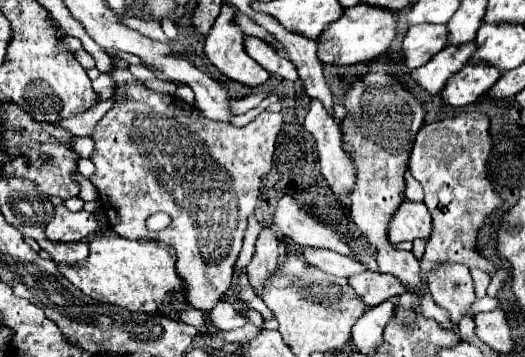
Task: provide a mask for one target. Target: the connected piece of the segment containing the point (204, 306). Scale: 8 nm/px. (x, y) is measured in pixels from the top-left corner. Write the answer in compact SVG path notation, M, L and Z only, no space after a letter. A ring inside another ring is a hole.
M116 58L112 60L116 68L110 76L126 84L116 90L116 104L96 124L96 130L92 134L94 152L90 160L94 162L94 176L90 178L90 182L100 194L100 202L112 232L128 240L162 242L176 250L176 272L184 280L186 302L196 310L208 312L230 288L234 264L244 240L246 220L254 212L262 176L266 176L272 168L274 144L282 128L282 114L264 110L248 126L234 128L228 122L204 118L200 110L182 102L176 96L158 94L144 88L128 72L126 62ZM154 212L170 214L170 226L160 232L150 232L144 222Z

